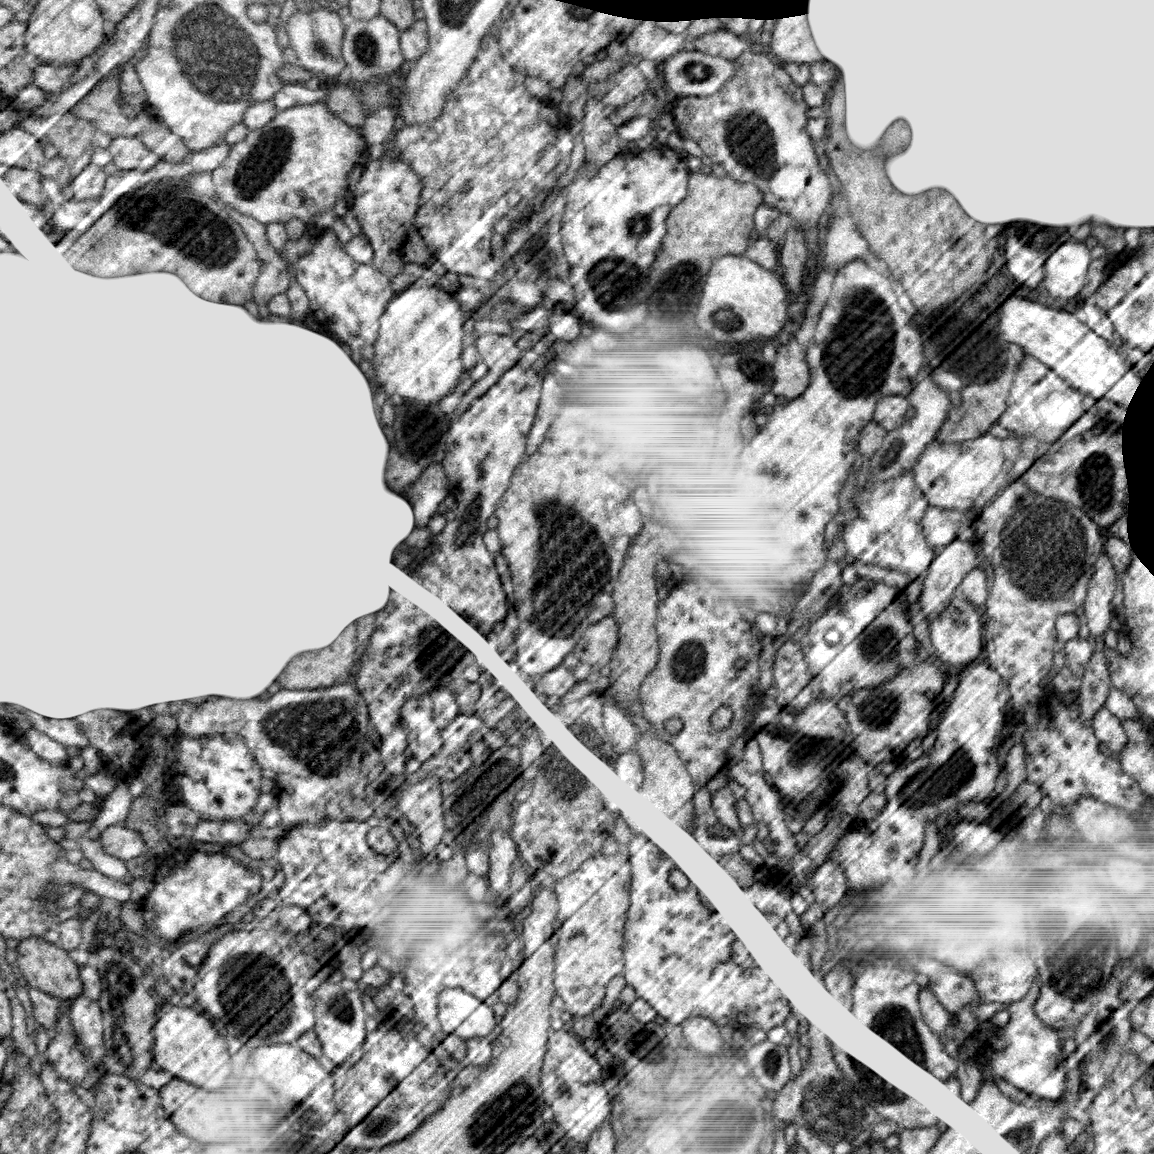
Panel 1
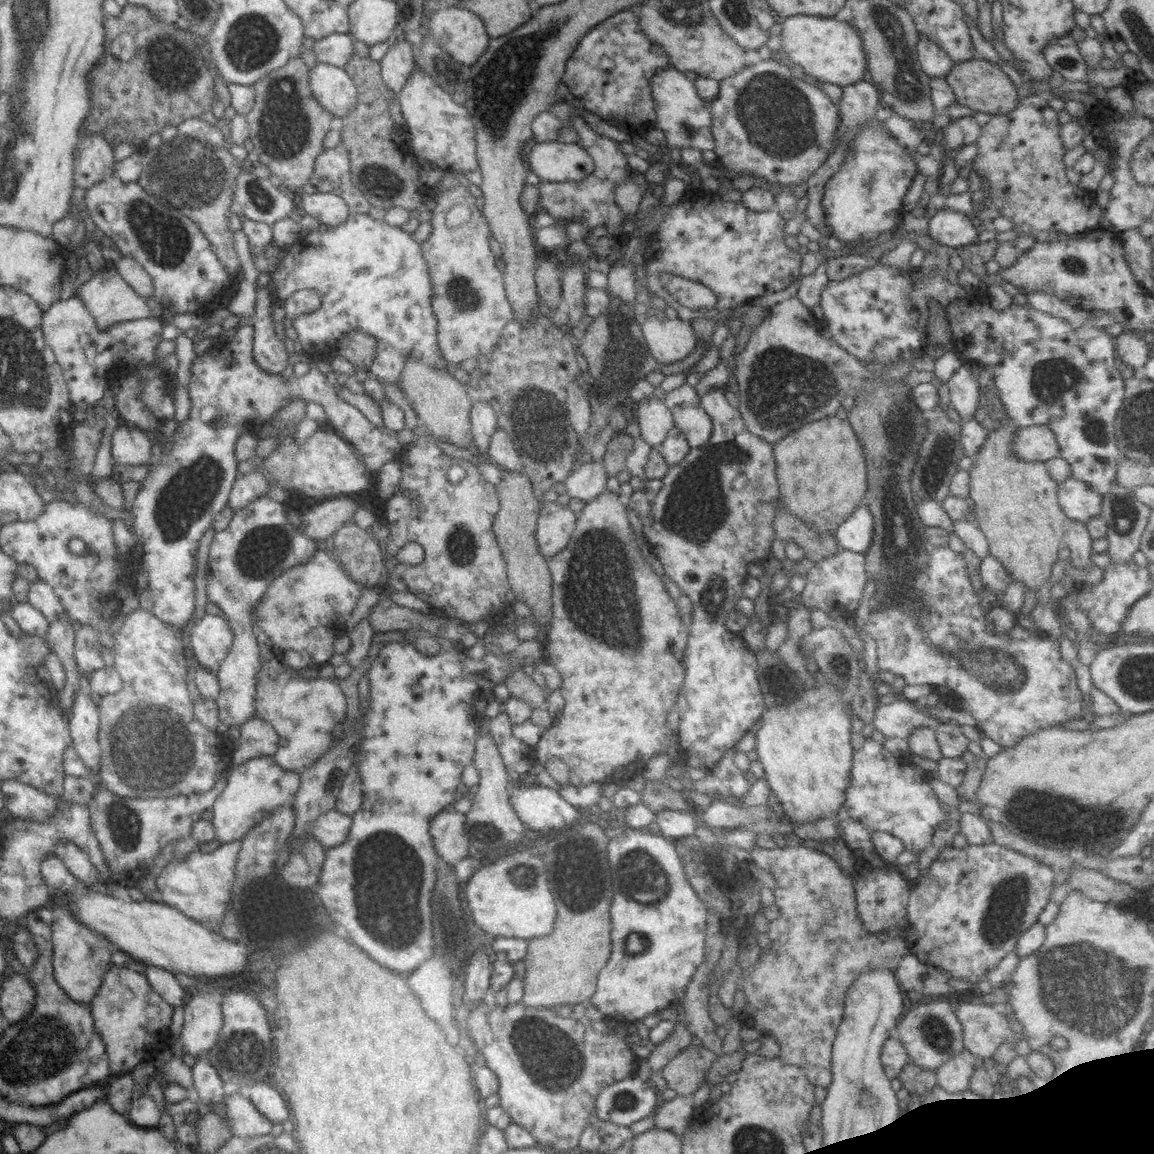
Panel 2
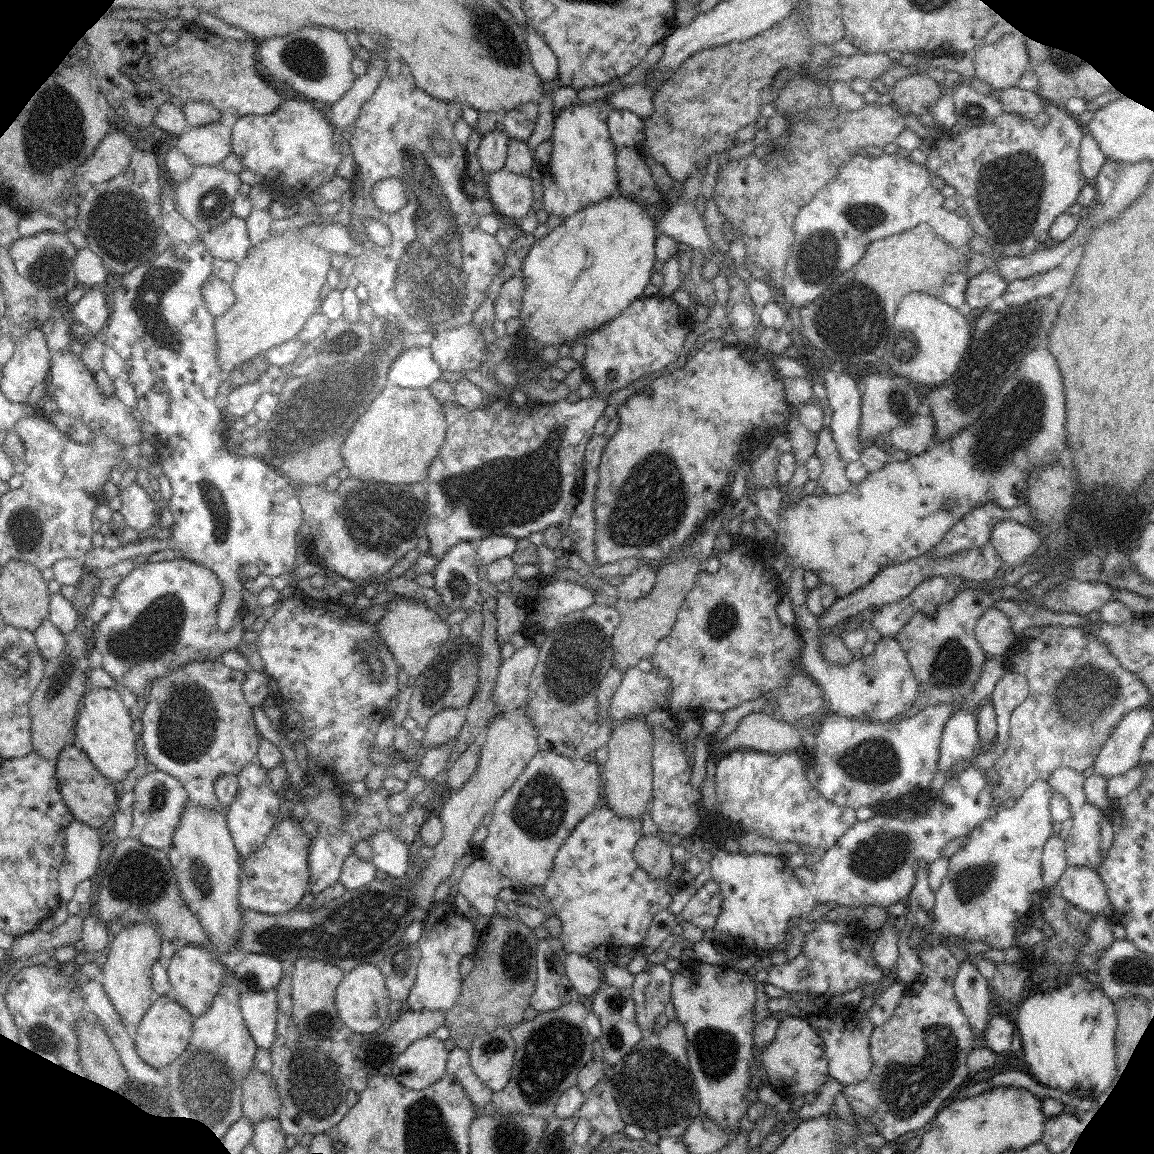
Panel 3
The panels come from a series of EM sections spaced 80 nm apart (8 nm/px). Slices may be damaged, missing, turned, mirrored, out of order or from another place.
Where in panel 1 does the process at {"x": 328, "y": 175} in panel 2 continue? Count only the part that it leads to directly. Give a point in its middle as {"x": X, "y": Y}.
{"x": 693, "y": 1069}

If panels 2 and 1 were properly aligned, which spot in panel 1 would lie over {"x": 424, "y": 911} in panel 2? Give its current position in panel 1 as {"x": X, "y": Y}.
{"x": 831, "y": 311}

